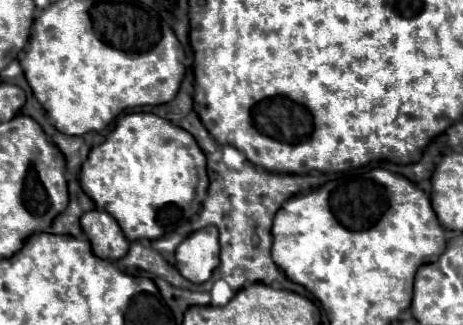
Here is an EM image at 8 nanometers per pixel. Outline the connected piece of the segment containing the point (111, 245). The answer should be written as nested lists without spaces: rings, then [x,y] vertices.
[[[98,209],[86,211],[80,219],[80,225],[84,235],[92,243],[92,251],[96,257],[106,261],[116,261],[126,255],[128,241],[120,231],[116,219],[112,219],[112,215],[108,215],[106,211]]]

